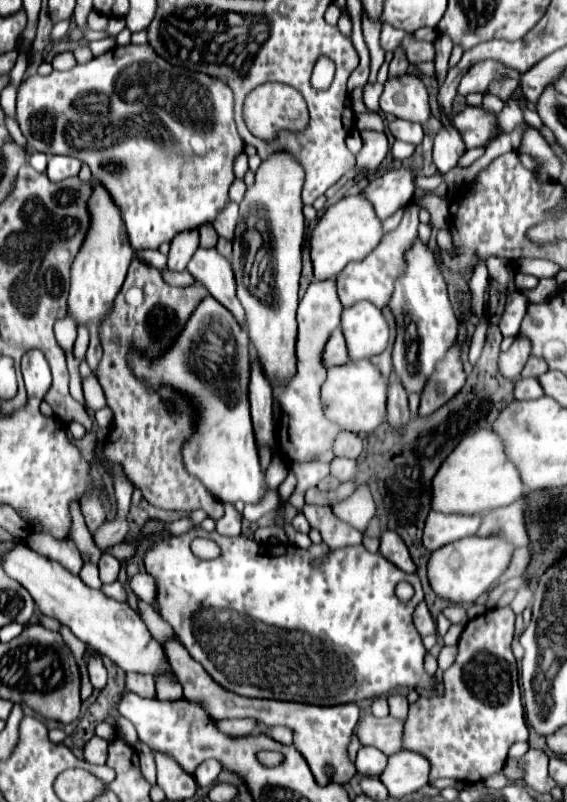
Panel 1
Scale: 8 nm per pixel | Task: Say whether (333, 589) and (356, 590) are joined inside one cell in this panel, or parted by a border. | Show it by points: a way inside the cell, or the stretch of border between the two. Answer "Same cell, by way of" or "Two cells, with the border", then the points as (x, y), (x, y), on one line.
Same cell, by way of (347, 585)

